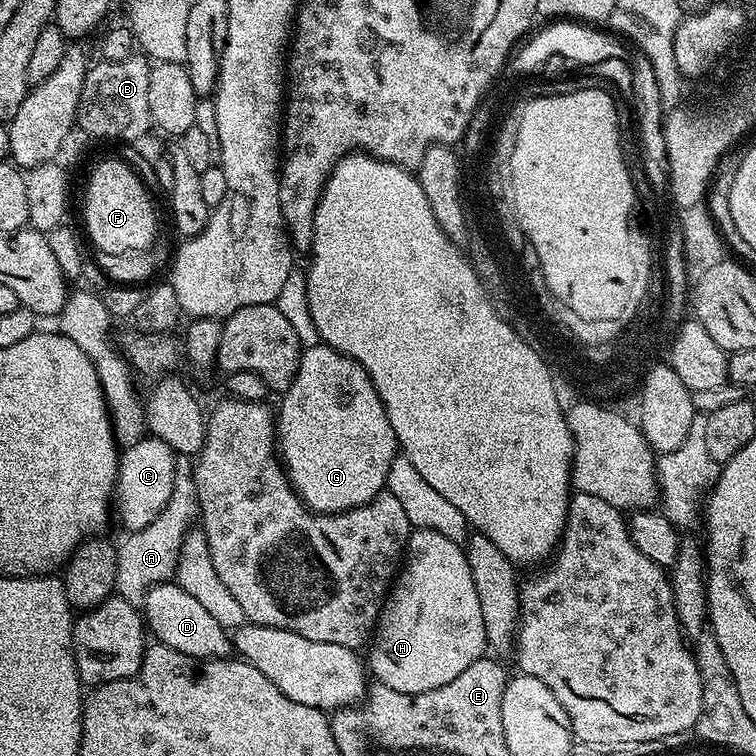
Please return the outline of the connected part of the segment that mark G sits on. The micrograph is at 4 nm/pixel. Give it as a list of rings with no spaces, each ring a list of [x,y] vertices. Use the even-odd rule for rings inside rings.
[[[326,343],[301,351],[294,382],[279,397],[280,412],[276,416],[278,455],[300,501],[313,512],[348,512],[370,502],[385,491],[390,462],[398,455],[394,426],[386,418],[382,398],[374,390],[370,374],[354,358],[344,356]]]

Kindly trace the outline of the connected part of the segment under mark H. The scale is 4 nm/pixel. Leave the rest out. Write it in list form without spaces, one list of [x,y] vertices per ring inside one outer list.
[[[415,529],[408,538],[406,559],[376,619],[368,656],[366,652],[371,675],[390,690],[422,694],[454,682],[466,666],[474,666],[485,655],[488,647],[481,603],[465,549],[446,534]]]

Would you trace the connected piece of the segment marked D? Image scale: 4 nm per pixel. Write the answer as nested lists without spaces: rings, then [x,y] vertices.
[[[177,582],[153,584],[144,595],[142,615],[151,639],[157,644],[170,646],[170,650],[178,650],[178,654],[186,654],[195,660],[228,658],[233,655],[229,629],[220,626],[217,619],[209,615],[209,611],[193,595],[186,594]]]

